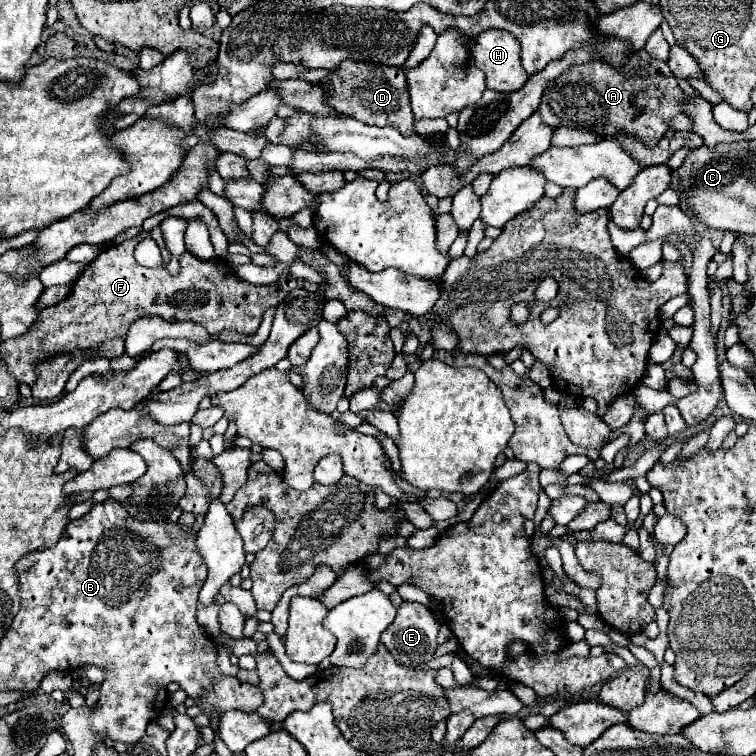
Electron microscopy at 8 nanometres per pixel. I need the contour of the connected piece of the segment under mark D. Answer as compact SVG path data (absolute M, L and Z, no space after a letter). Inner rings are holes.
M345 58L339 64L339 68L331 70L325 76L325 80L319 82L319 86L323 90L327 90L327 104L333 110L337 110L339 114L351 116L351 118L365 122L365 124L393 126L393 128L399 128L399 132L403 132L405 136L415 134L413 132L415 118L411 112L405 68Z

